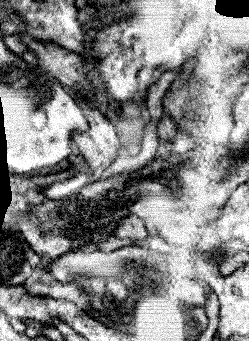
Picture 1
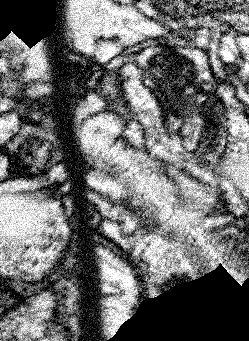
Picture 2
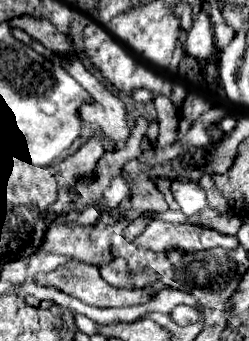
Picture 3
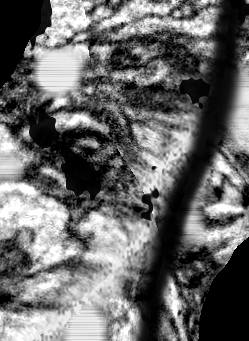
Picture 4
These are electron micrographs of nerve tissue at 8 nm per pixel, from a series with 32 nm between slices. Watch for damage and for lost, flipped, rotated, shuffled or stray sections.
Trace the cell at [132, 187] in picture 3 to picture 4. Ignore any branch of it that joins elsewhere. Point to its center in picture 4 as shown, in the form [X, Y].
[146, 136]

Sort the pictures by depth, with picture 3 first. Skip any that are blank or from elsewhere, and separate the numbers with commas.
3, 2, 1, 4

